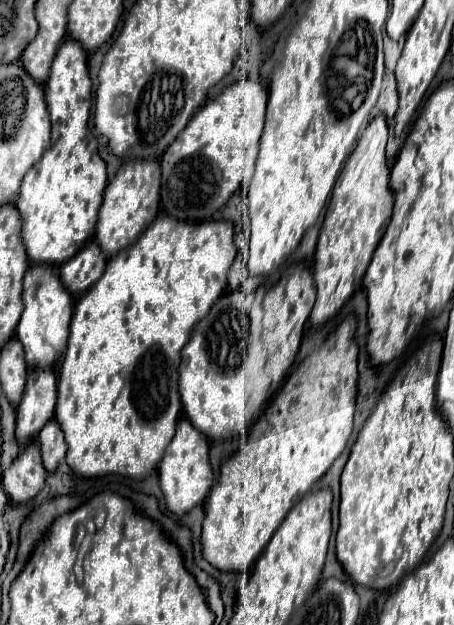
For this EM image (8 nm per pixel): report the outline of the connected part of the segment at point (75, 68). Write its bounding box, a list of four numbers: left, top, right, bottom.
[17,38,107,264]

